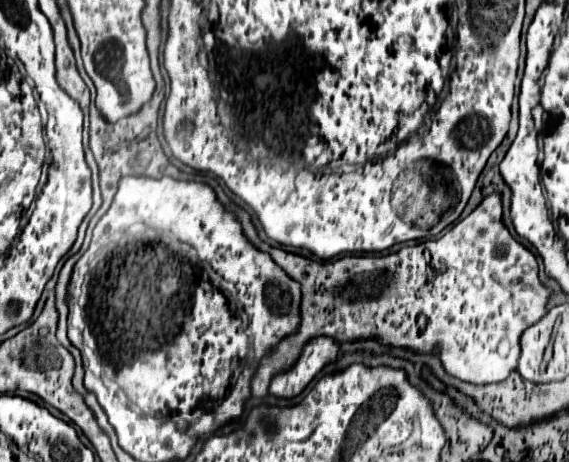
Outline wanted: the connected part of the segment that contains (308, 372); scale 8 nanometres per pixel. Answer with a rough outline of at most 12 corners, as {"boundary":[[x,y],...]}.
{"boundary":[[330,337],[306,341],[296,363],[270,381],[270,393],[294,397],[338,355]]}

